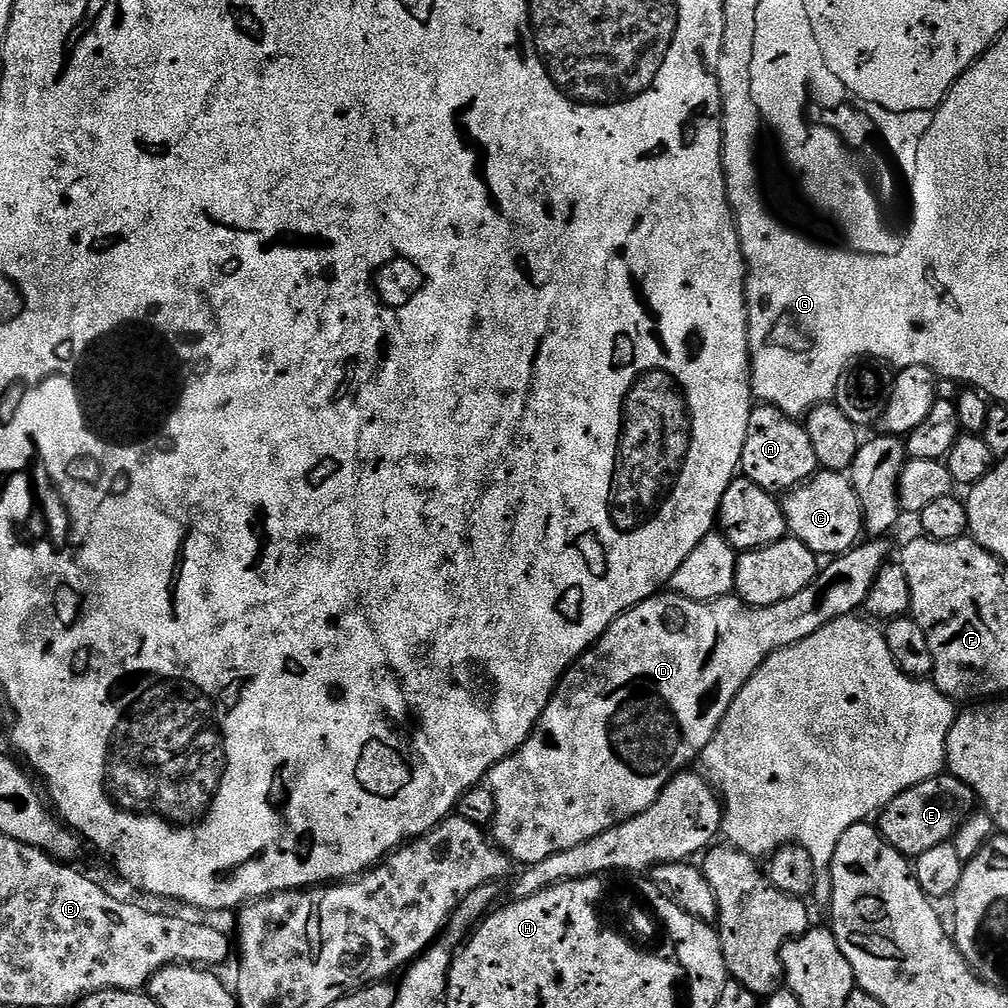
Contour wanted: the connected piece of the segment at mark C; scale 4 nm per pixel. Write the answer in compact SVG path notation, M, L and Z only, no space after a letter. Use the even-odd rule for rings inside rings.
M817 471L806 484L800 484L783 497L788 531L820 558L835 558L861 543L865 535L862 506L851 479L843 472Z

